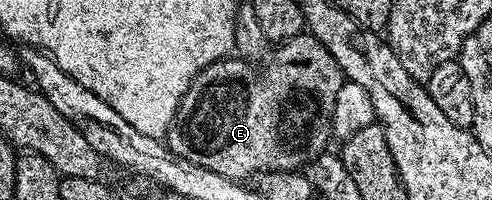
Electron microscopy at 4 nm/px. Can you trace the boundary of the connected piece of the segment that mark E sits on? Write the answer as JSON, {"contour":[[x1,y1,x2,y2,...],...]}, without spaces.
{"contour":[[307,31,299,33,297,37,291,37,289,41,283,42,277,49,280,50,276,54,273,52,267,58,267,61,269,60,268,66,261,73,256,70,257,66,253,62,243,60,235,55,229,55,222,61,210,63,194,78,186,91,186,95,182,95,180,106,176,112,176,120,172,122,172,128,167,130,166,133,166,144,176,157,186,159,198,167,204,167,206,171,216,171,218,175,224,175,226,179,231,181,243,182,248,179,244,177,250,176,251,173,259,175,303,170,315,157,319,157,329,148,328,137,333,136,332,110,336,107,338,91,344,86,346,80,344,72,340,70,338,63,334,63,334,55,330,55,330,51,326,51,326,47,322,47,322,43,318,43,318,39,314,39,312,34]]}

